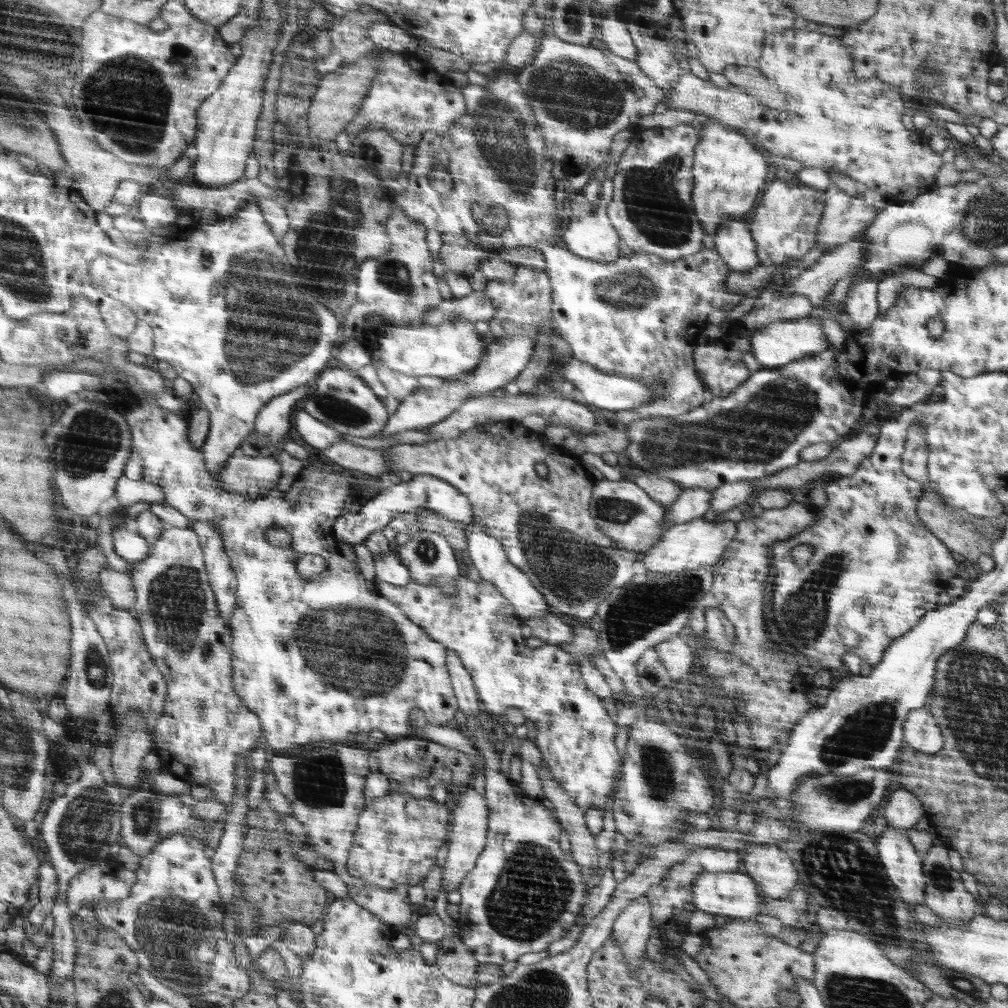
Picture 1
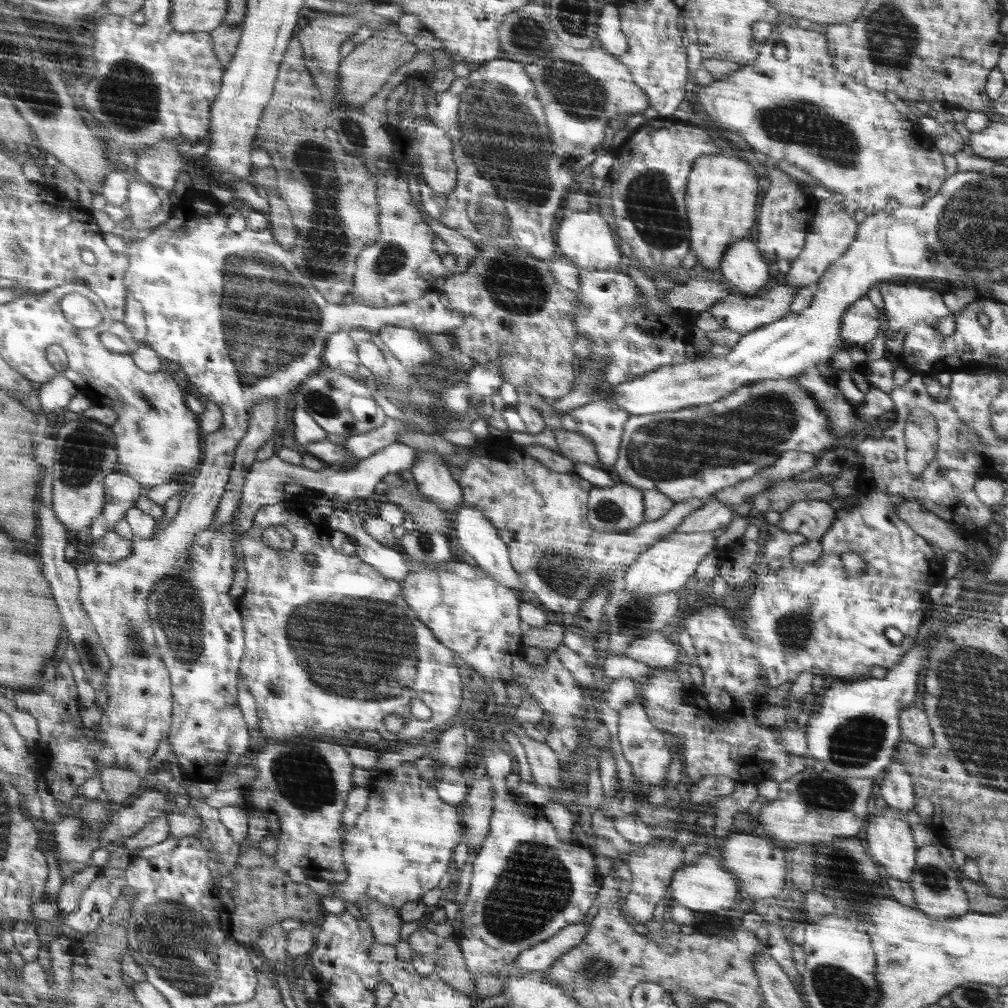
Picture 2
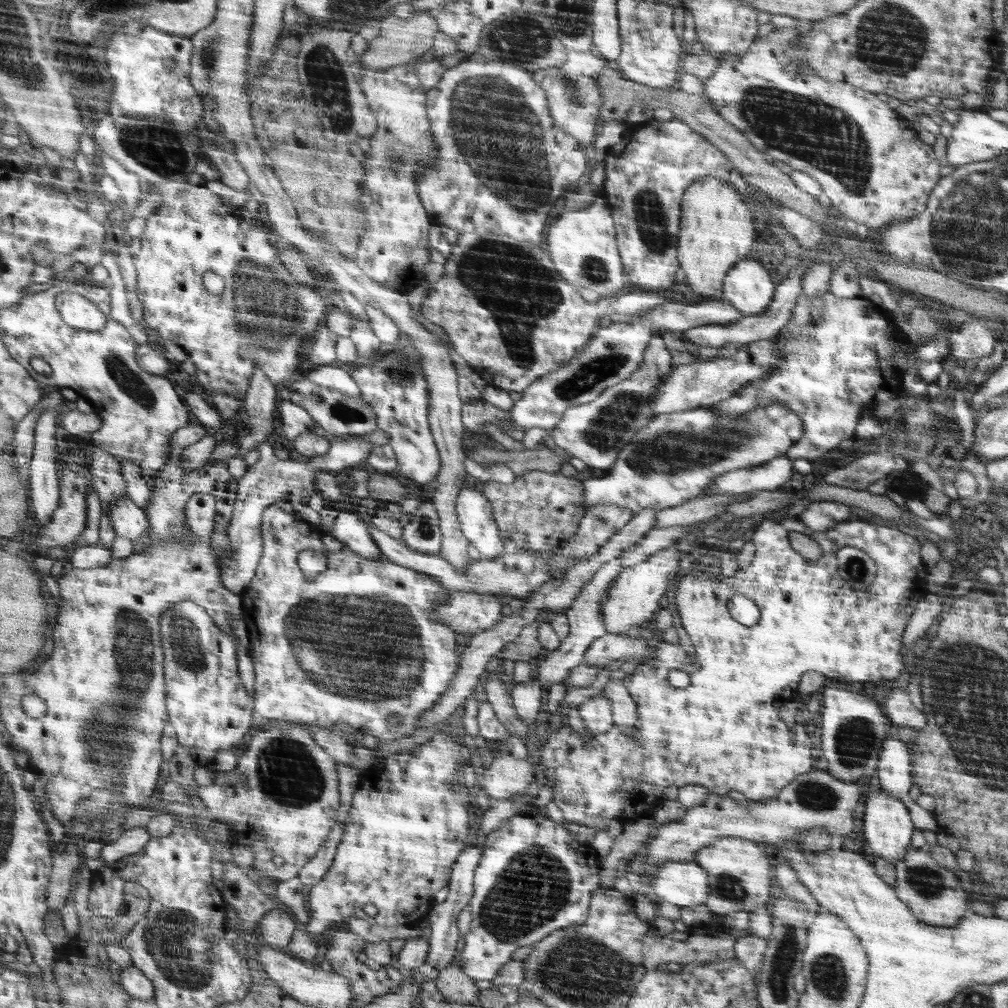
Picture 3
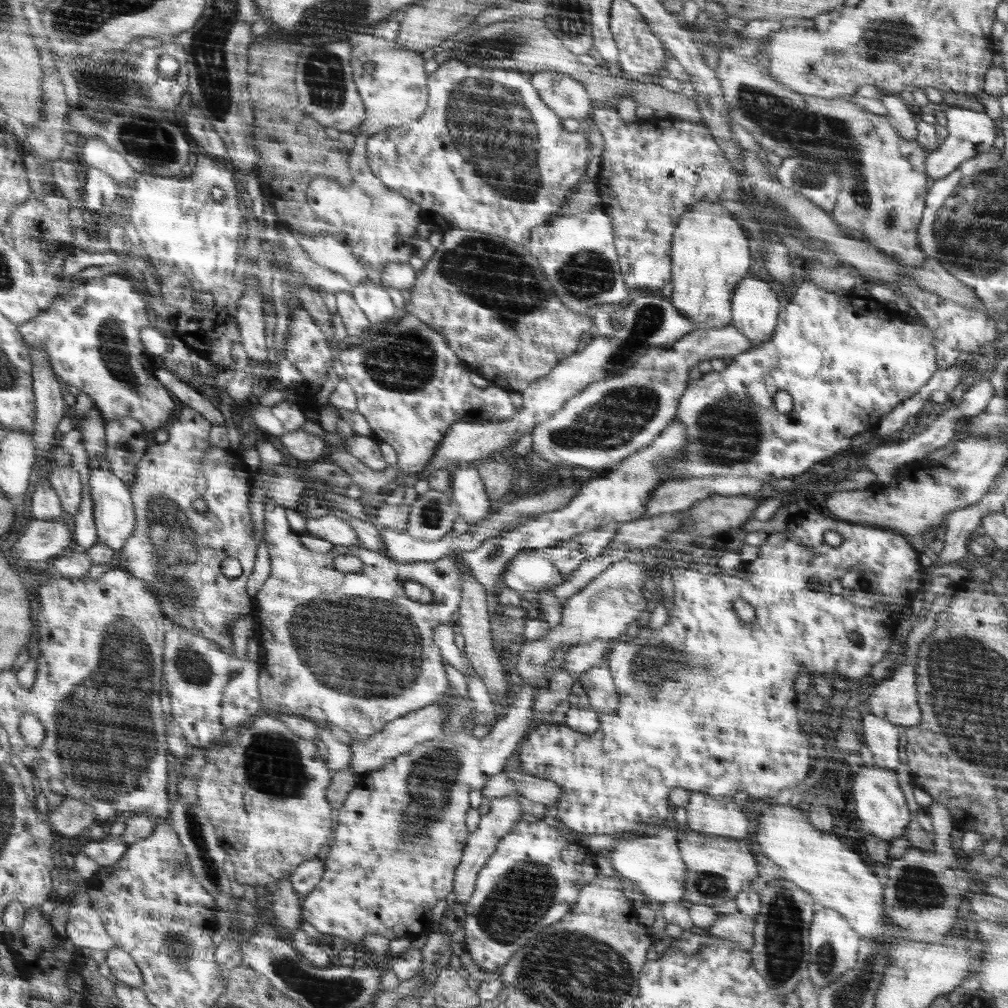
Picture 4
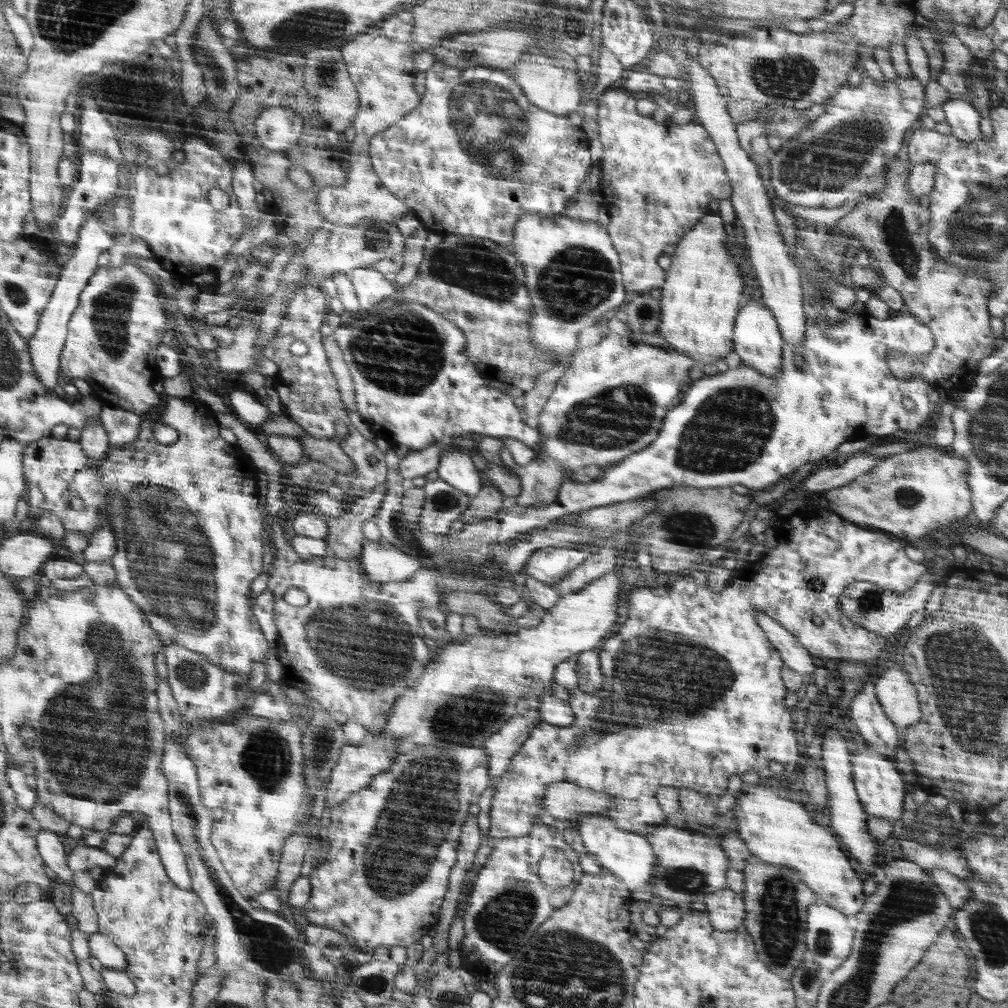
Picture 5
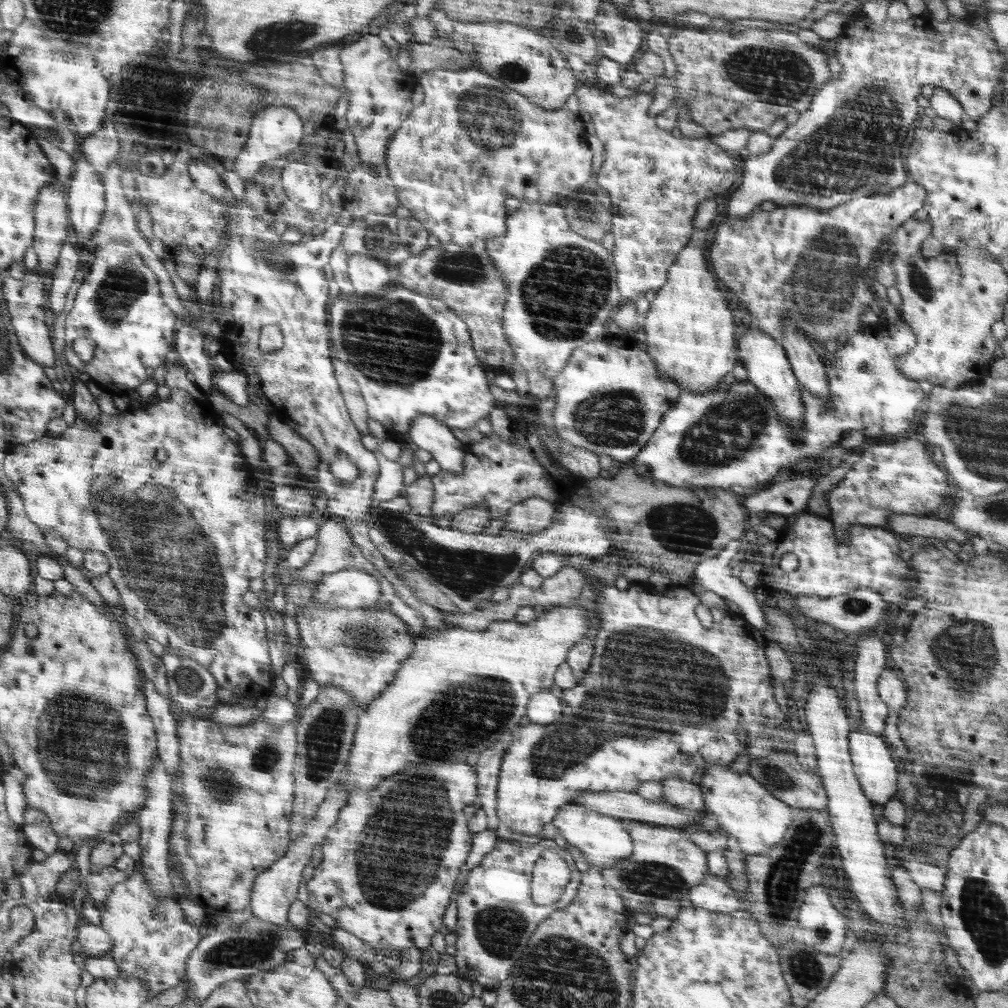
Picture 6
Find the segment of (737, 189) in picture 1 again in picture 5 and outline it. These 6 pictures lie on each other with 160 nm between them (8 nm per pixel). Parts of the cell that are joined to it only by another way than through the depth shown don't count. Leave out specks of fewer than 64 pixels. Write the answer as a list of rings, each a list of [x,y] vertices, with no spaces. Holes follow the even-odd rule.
[[[710,212],[707,217],[691,231],[684,234],[682,240],[675,244],[676,253],[671,257],[671,265],[667,270],[666,284],[662,287],[662,297],[659,300],[661,315],[657,333],[667,344],[667,348],[694,359],[696,367],[704,369],[709,365],[715,367],[718,360],[726,357],[726,354],[734,352],[734,320],[739,314],[740,300],[742,300],[742,272],[738,262],[728,250],[726,244],[726,232],[724,232],[724,220],[718,216],[718,212]]]

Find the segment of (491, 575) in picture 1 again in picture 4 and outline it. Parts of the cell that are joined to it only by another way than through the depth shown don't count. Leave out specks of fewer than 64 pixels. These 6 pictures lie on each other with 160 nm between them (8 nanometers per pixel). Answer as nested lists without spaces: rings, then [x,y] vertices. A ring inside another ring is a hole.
[[[474,463],[462,464],[462,466],[456,468],[455,472],[451,478],[451,501],[459,512],[460,517],[464,518],[470,525],[478,525],[491,515],[492,502],[490,502],[486,494],[482,479],[478,475],[477,467]]]

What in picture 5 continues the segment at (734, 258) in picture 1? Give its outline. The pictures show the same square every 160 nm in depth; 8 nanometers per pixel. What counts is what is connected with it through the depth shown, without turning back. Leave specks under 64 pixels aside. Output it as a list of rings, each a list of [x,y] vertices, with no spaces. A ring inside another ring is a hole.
[[[748,299],[748,302],[740,307],[734,328],[734,343],[735,352],[745,366],[755,368],[756,371],[774,379],[778,377],[783,361],[783,335],[773,311],[762,300]]]

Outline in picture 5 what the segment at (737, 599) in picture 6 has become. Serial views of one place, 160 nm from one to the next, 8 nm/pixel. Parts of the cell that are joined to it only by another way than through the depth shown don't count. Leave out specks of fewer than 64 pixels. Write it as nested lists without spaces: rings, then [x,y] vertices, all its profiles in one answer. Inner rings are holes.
[[[760,611],[756,617],[758,617],[759,626],[766,631],[772,647],[780,652],[787,668],[795,670],[804,676],[805,680],[813,676],[817,668],[812,663],[808,650],[796,641],[796,636],[790,634],[780,623],[768,617],[765,612]]]

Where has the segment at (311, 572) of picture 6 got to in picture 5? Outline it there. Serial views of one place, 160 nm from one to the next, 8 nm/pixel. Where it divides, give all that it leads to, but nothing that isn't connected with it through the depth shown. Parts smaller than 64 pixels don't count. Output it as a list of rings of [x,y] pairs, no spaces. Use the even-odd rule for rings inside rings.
[[[439,444],[428,446],[426,449],[409,452],[400,462],[397,470],[397,479],[413,479],[425,476],[436,470],[441,461],[443,448]],[[386,482],[375,486],[368,494],[359,497],[354,505],[348,506],[346,516],[327,517],[330,536],[324,537],[329,556],[338,558],[361,557],[365,536],[362,525],[366,519],[377,515],[387,491]]]

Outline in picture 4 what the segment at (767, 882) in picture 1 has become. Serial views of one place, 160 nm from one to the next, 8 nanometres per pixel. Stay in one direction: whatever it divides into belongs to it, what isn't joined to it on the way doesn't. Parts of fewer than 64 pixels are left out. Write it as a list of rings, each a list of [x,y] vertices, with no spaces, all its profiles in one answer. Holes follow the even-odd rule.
[[[681,831],[678,846],[688,866],[686,900],[693,904],[713,907],[720,902],[736,898],[744,886],[758,878],[754,854],[748,850],[748,840],[720,838],[716,835],[699,835],[696,831]]]

